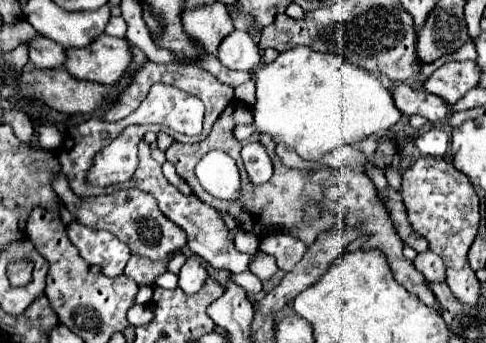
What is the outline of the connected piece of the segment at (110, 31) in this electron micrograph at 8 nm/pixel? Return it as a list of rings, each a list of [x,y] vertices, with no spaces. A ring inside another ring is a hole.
[[[111,17],[105,29],[105,33],[111,37],[125,37],[125,31],[127,31],[127,23],[123,17]]]

